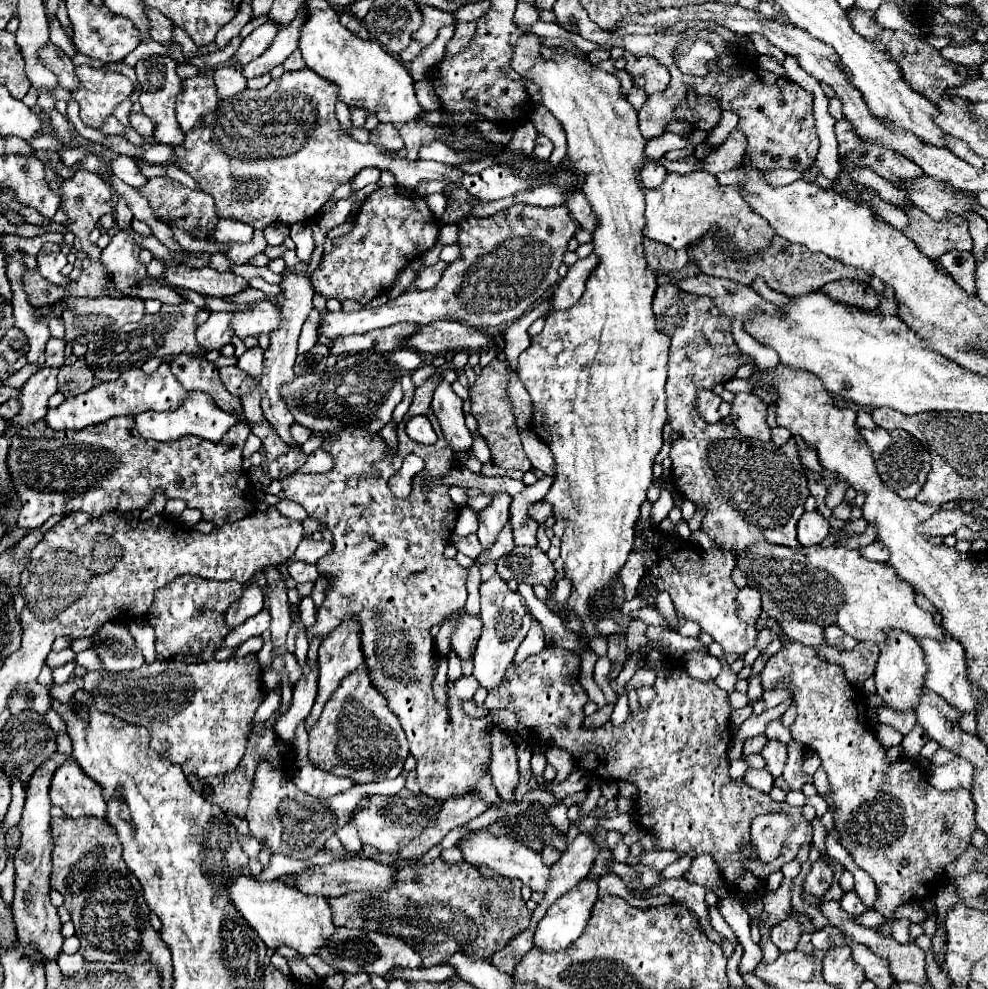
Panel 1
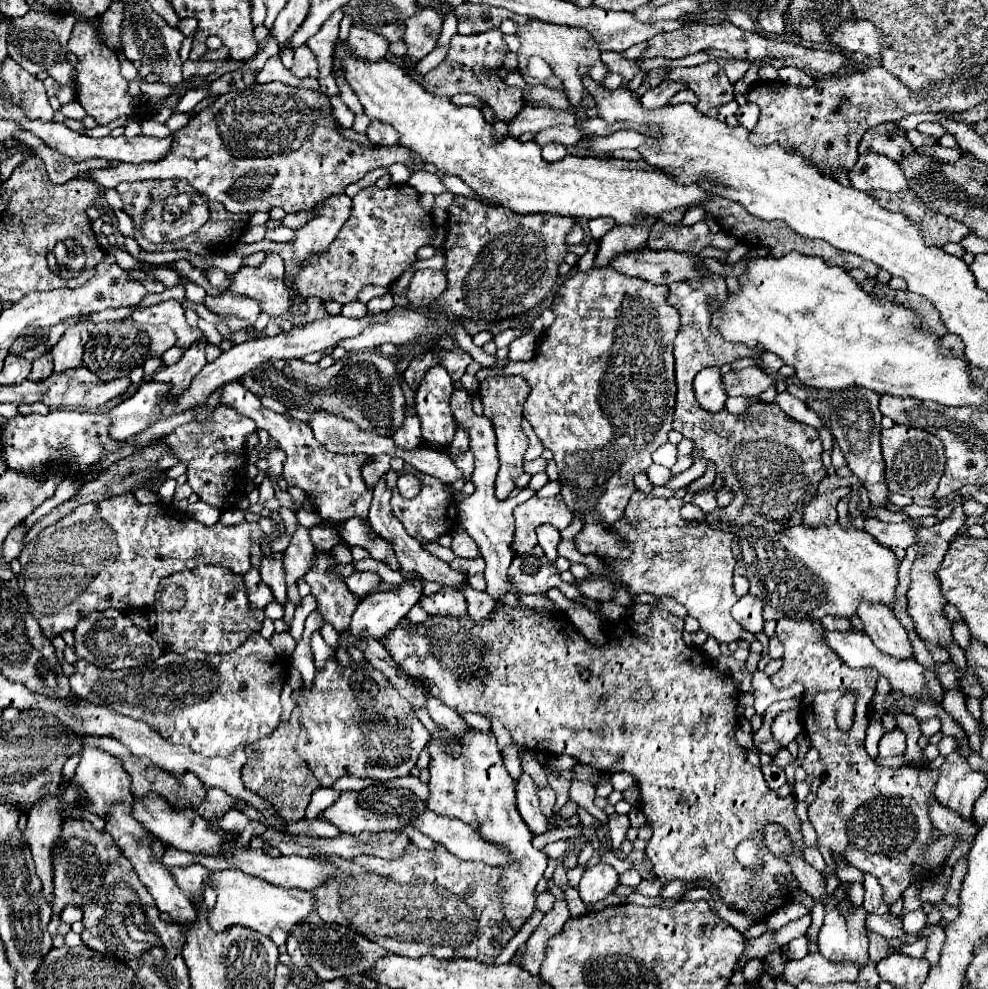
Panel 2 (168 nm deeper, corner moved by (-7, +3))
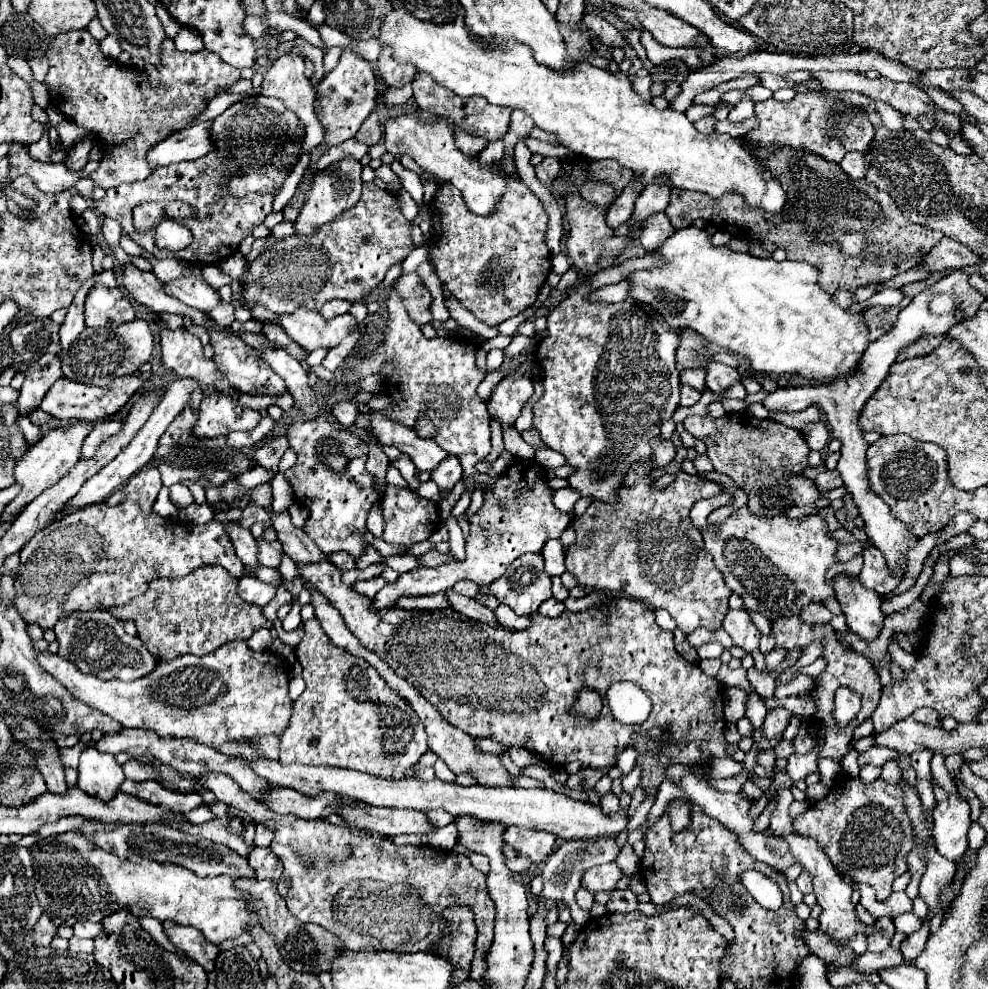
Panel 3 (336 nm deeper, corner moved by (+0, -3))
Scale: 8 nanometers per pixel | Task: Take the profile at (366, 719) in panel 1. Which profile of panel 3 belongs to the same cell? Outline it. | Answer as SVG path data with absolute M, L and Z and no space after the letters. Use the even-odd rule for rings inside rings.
M317 619L303 621L303 633L301 643L297 645L297 661L303 665L303 679L307 687L295 701L291 725L281 737L279 761L345 767L375 777L405 777L405 771L429 749L425 727L413 707L399 693L395 693L365 659L355 657L343 647L331 643Z

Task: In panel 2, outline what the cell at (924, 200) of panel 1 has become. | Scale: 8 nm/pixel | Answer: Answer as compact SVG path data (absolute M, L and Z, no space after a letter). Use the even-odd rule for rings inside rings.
M876 153L860 155L848 173L848 179L852 187L860 191L886 189L890 193L898 193L902 189L910 189L910 181L906 179L902 167L896 161Z

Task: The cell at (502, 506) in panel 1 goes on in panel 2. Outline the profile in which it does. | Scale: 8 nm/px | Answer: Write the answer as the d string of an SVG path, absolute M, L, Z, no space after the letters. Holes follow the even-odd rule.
M506 375L486 377L484 381L480 381L478 395L484 405L484 415L492 421L494 433L498 439L496 445L498 445L498 455L500 455L500 471L496 477L496 497L504 501L508 499L510 491L516 487L516 479L522 475L524 471L522 467L526 463L524 453L528 449L528 439L520 427L520 421L522 421L522 403L528 395L528 383L524 383L522 377L506 377Z

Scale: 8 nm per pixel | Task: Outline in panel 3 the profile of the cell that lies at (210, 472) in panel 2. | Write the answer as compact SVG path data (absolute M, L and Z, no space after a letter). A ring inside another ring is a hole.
M211 393L205 395L199 409L199 421L195 427L197 437L229 435L237 429L253 429L261 415L249 407L237 405L239 401L229 395Z

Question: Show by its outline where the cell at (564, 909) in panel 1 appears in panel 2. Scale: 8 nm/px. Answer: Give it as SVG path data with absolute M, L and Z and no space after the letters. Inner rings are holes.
M596 863L592 869L586 869L578 891L580 891L580 899L588 905L602 901L610 891L614 891L618 885L618 873L604 863Z

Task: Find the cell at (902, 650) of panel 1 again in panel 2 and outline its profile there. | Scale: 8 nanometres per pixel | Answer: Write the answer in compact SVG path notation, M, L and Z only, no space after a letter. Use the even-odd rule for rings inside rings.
M862 603L858 617L864 625L864 633L870 635L872 643L886 655L904 661L914 657L914 647L908 631L896 619L896 615L888 607Z

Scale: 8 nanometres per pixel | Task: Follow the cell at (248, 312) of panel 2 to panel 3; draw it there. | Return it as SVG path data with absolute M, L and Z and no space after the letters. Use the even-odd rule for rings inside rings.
M195 265L187 277L179 277L169 283L163 283L163 287L165 293L169 293L169 297L175 297L181 303L199 309L203 313L209 313L221 301L219 293L205 283L199 265Z

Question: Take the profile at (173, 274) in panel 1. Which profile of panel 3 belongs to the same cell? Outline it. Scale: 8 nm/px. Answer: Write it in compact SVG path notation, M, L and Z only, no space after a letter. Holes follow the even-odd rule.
M304 307L299 308L299 311L293 313L293 315L281 315L281 317L277 317L275 313L269 313L267 309L251 309L251 313L253 313L253 317L257 317L257 319L273 321L273 323L281 325L281 327L285 329L285 333L287 333L299 347L303 347L305 351L313 351L313 349L317 349L317 347L329 347L329 349L331 349L331 347L339 345L341 339L345 339L349 333L355 333L355 331L361 333L361 331L365 329L365 325L357 323L349 313L339 315L339 317L331 319L331 321L325 321L317 311L309 311L309 309L305 309Z

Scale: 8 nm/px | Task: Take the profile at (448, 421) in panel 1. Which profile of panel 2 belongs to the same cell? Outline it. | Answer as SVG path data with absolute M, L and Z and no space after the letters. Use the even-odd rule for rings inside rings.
M456 423L456 435L454 435L454 441L450 443L450 455L466 451L468 449L468 441L470 441L468 439L468 431L460 423Z

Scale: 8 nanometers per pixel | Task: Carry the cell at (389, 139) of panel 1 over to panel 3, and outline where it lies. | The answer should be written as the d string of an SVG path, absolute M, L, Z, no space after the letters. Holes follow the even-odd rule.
M371 113L363 123L361 123L361 129L357 131L355 139L365 143L365 145L375 145L379 143L383 137L383 131L381 131L381 123L377 119L377 113Z

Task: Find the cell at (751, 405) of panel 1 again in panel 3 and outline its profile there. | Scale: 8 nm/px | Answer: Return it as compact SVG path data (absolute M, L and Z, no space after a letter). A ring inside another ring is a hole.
M707 361L705 363L705 371L707 371L707 387L713 391L713 393L723 393L727 391L733 383L741 381L741 375L733 369L733 367L727 367L727 365L721 365L717 361Z

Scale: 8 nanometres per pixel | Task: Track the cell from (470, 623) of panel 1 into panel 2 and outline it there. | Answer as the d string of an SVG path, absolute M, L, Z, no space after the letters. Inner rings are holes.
M442 587L438 593L430 597L422 597L420 605L428 615L442 615L442 617L456 617L456 619L468 615L468 605L464 595L460 591L454 591L452 587Z

